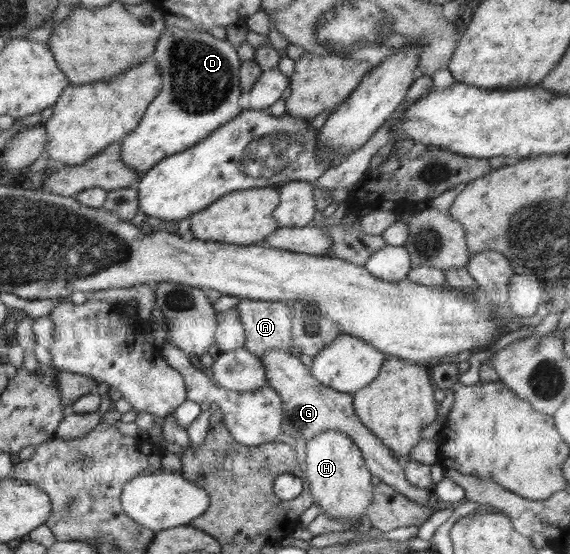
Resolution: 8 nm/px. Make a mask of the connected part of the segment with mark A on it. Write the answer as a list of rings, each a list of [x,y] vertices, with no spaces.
[[[240,298],[236,305],[245,332],[244,348],[260,357],[269,350],[290,352],[292,308],[290,302]]]

